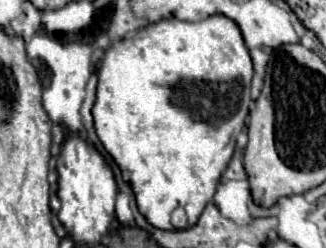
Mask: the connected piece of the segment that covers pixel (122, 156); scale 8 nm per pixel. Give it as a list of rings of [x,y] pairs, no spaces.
[[[210,16],[202,22],[182,22],[178,18],[168,18],[168,20],[160,20],[152,26],[140,28],[136,32],[134,38],[130,38],[128,42],[114,42],[102,56],[100,60],[100,70],[98,70],[98,88],[96,88],[96,102],[92,108],[92,116],[94,116],[94,130],[96,136],[100,138],[104,150],[110,154],[110,158],[116,162],[116,166],[120,168],[122,180],[130,184],[134,198],[136,198],[136,206],[140,210],[140,214],[158,230],[174,230],[170,216],[176,208],[184,208],[186,218],[188,218],[188,226],[198,222],[198,216],[202,214],[202,210],[206,208],[206,204],[212,200],[218,180],[224,172],[224,168],[228,166],[232,154],[234,154],[234,146],[236,146],[236,136],[240,134],[242,126],[244,126],[244,118],[248,114],[248,106],[250,106],[250,82],[252,82],[252,60],[250,54],[244,46],[242,34],[238,30],[238,26],[226,18],[226,16]]]

